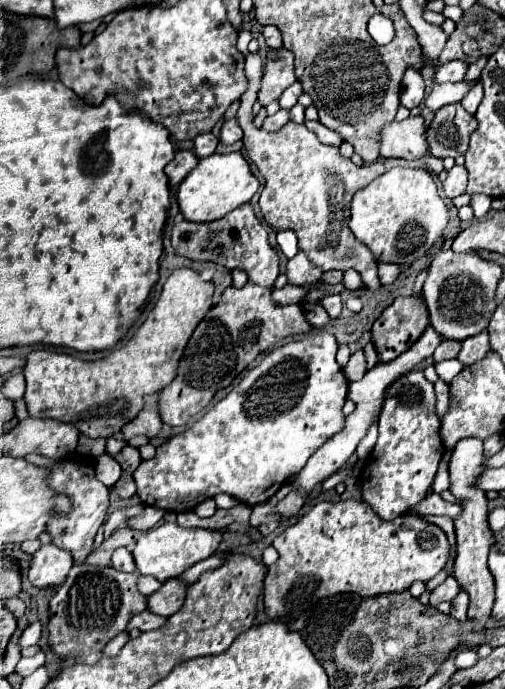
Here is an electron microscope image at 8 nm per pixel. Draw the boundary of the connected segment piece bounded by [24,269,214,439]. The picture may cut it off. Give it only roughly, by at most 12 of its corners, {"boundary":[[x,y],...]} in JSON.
{"boundary":[[176,269],[100,361],[32,351],[30,417],[108,439],[176,377],[212,283]]}

